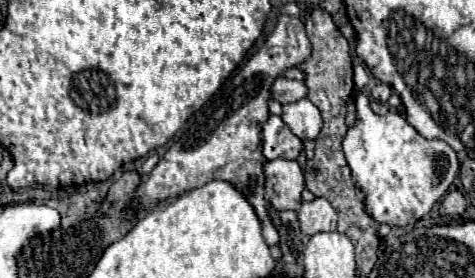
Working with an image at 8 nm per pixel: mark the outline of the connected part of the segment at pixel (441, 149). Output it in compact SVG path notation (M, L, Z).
M356 65L353 68L354 91L356 91L356 123L354 127L348 129L342 149L346 155L346 163L350 167L354 185L364 191L364 205L366 213L378 221L380 225L390 225L390 227L406 227L410 221L422 219L434 203L448 191L452 185L454 177L458 175L458 159L456 153L450 145L446 145L440 139L424 139L414 127L406 123L406 119L398 113L386 113L386 115L376 115L370 109L368 97L362 93L362 87L368 83L368 71L364 65Z

